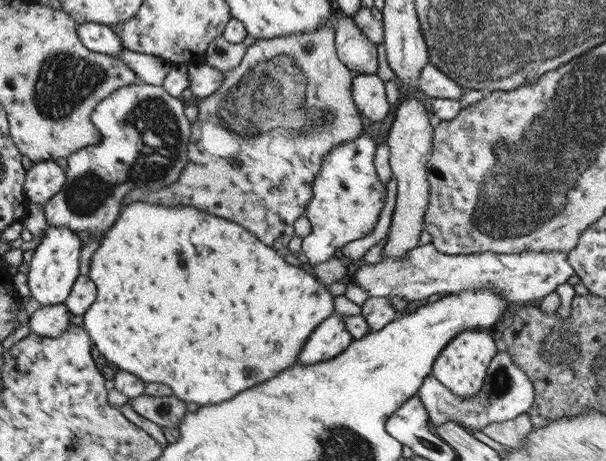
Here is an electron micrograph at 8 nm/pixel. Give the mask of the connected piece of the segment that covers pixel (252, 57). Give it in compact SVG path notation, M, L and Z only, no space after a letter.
M334 19L327 20L326 24L319 26L313 33L299 33L297 35L289 35L289 37L275 37L275 39L257 40L245 52L241 63L231 71L225 72L223 83L213 95L202 98L197 107L199 109L198 120L191 124L191 135L188 149L188 162L179 174L177 181L171 185L165 186L156 192L141 193L139 199L152 204L164 206L186 206L190 205L199 208L205 213L210 213L225 220L229 220L239 224L241 227L248 229L254 233L259 241L271 249L283 252L291 238L294 237L293 224L304 211L310 199L312 198L312 183L315 176L321 169L321 162L327 152L330 152L335 146L354 140L363 132L363 124L361 124L360 112L355 106L352 98L352 79L354 73L338 58L335 49L335 23Z

